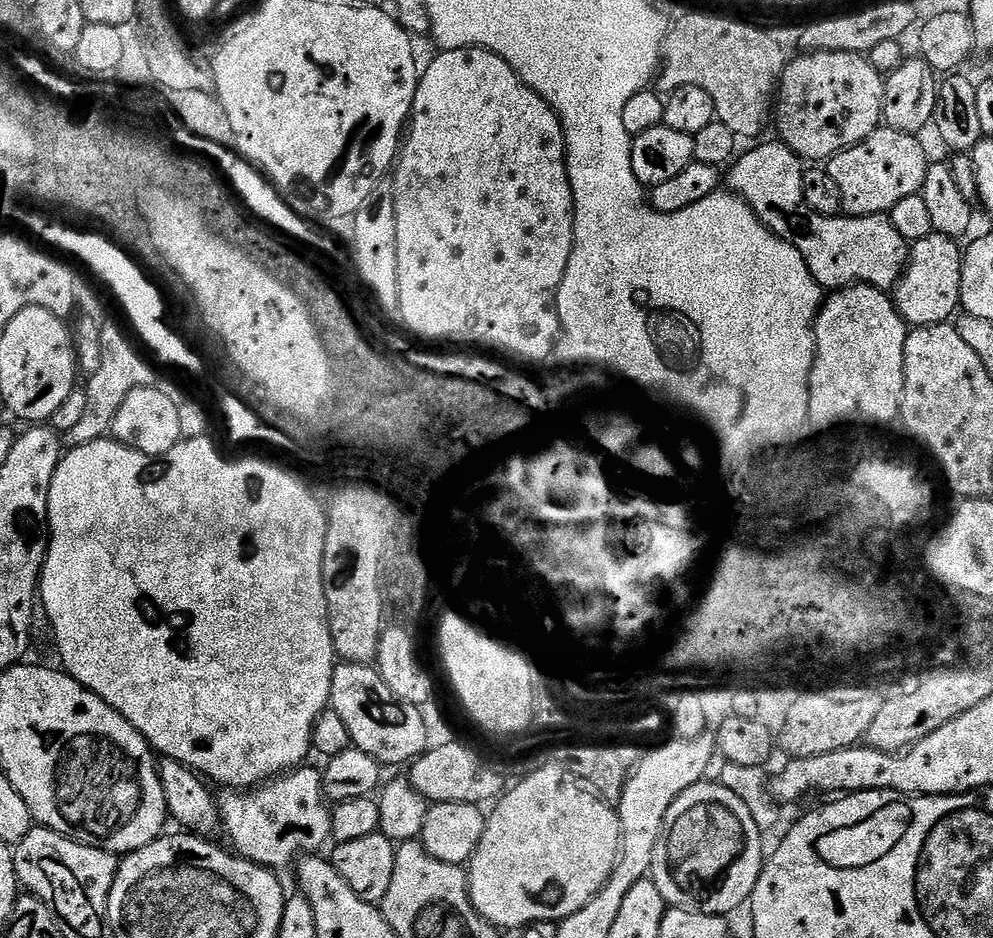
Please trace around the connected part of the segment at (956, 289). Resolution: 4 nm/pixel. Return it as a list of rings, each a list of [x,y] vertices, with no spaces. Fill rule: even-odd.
[[[933,234],[911,245],[908,267],[904,269],[904,277],[894,289],[896,309],[905,324],[912,328],[946,324],[957,315],[960,308],[964,254],[961,245],[956,244],[959,243],[951,236]]]

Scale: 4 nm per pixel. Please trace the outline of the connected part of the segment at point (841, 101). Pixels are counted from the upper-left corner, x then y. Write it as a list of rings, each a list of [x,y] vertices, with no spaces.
[[[804,52],[787,61],[774,104],[779,139],[805,162],[827,162],[881,127],[885,77],[858,52]]]

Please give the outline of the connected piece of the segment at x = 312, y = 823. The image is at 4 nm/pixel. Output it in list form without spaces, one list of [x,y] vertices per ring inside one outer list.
[[[301,766],[282,776],[277,776],[255,788],[247,790],[224,790],[219,793],[220,822],[223,831],[228,831],[232,839],[231,847],[246,860],[263,864],[273,870],[281,870],[288,863],[321,851],[324,843],[329,843],[332,834],[332,808],[324,797],[321,773],[309,766]]]

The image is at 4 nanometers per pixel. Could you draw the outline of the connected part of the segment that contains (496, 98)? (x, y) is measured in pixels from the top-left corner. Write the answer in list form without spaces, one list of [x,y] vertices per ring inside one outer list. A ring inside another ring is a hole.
[[[458,46],[449,52],[441,51],[428,65],[423,65],[420,81],[416,84],[416,93],[412,103],[410,127],[406,139],[398,153],[394,165],[394,214],[398,234],[398,266],[400,291],[403,292],[402,308],[408,323],[412,324],[411,335],[418,338],[421,334],[438,340],[442,336],[457,335],[474,337],[488,342],[502,343],[513,351],[524,355],[544,356],[552,345],[552,336],[556,332],[556,316],[553,315],[552,296],[557,280],[566,272],[566,262],[574,246],[574,194],[568,177],[568,155],[562,122],[558,114],[541,96],[498,54],[479,46]]]

